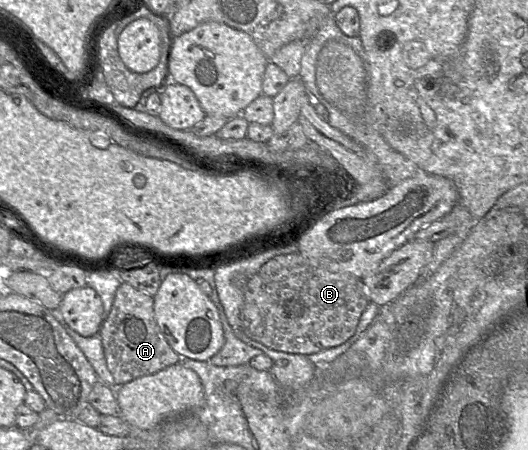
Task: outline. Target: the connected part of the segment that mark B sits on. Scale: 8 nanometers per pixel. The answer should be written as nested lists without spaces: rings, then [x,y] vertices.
[[[291,253],[270,259],[249,278],[241,320],[246,335],[267,348],[310,355],[347,341],[368,304],[361,279],[313,266],[300,253]]]

